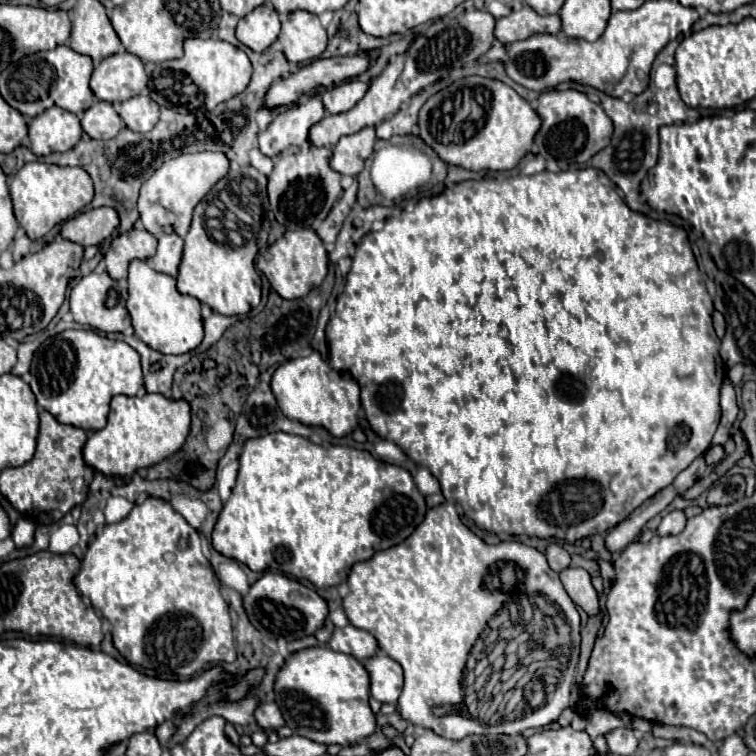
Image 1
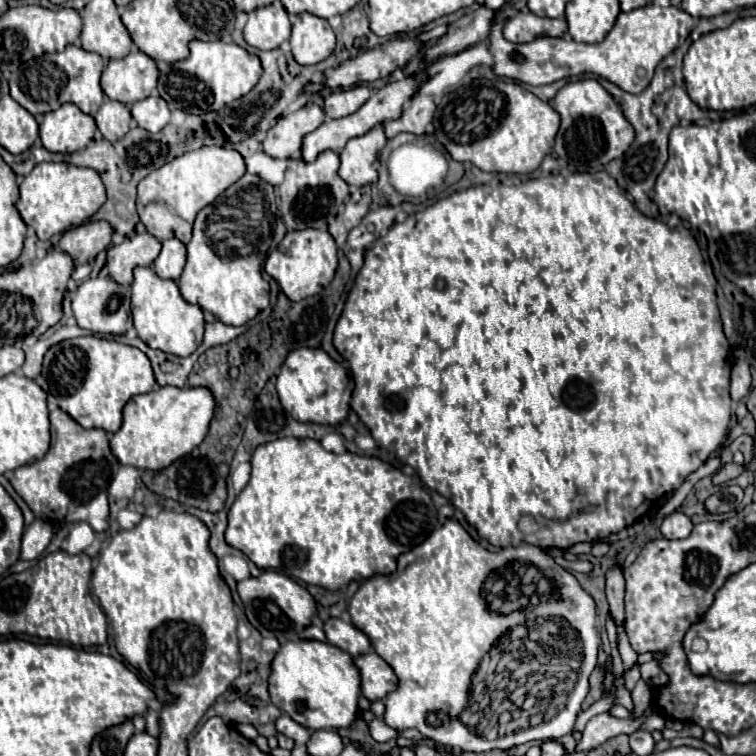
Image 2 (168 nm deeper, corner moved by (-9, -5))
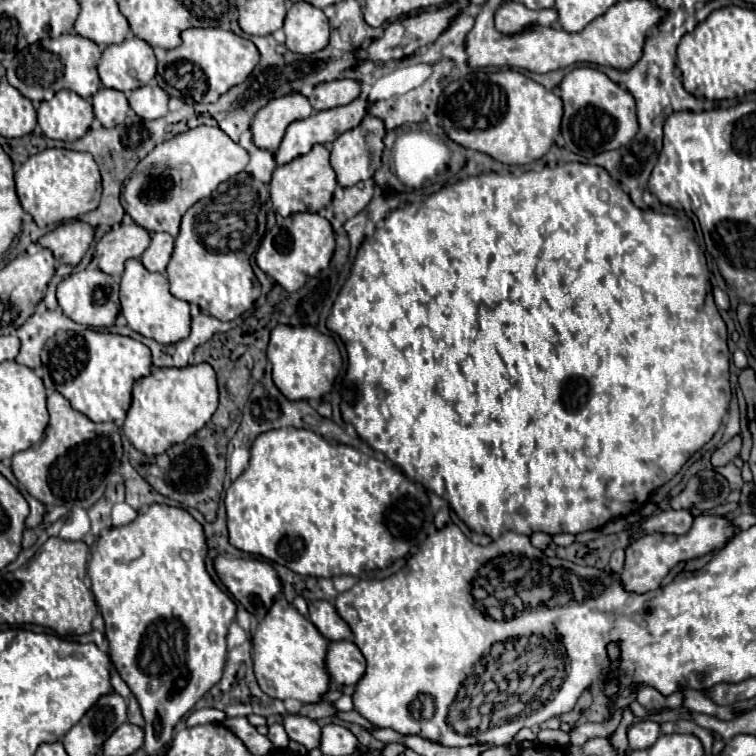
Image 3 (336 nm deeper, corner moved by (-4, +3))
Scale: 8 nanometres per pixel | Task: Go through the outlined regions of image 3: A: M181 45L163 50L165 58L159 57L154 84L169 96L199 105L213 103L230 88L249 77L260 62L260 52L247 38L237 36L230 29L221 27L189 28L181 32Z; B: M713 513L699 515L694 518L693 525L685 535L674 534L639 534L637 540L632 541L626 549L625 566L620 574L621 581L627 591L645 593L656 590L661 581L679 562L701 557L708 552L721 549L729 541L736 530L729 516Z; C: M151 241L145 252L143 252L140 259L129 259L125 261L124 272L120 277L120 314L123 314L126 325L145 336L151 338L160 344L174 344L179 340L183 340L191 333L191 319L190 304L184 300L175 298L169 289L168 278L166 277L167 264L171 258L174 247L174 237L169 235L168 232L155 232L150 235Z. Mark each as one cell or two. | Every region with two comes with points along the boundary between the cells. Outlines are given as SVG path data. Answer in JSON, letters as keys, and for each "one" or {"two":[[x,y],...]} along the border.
{"A":"one","B":"one","C":{"two":[[140,259],[146,269],[165,275]]}}

